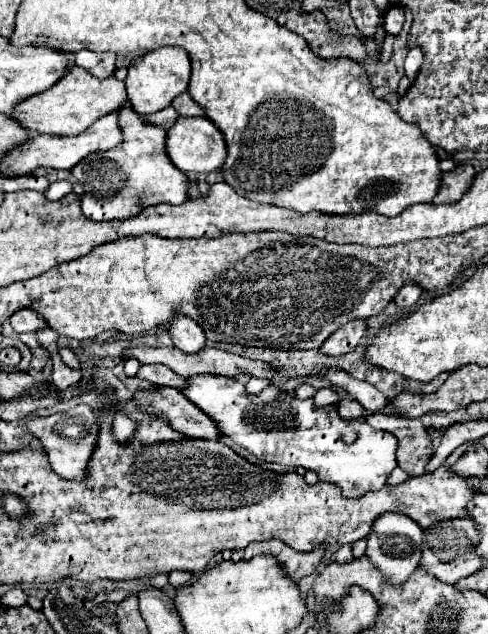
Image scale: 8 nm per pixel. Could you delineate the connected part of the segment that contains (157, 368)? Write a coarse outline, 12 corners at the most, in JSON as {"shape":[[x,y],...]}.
{"shape":[[145,365],[137,377],[157,387],[183,391],[187,379],[169,367]]}

